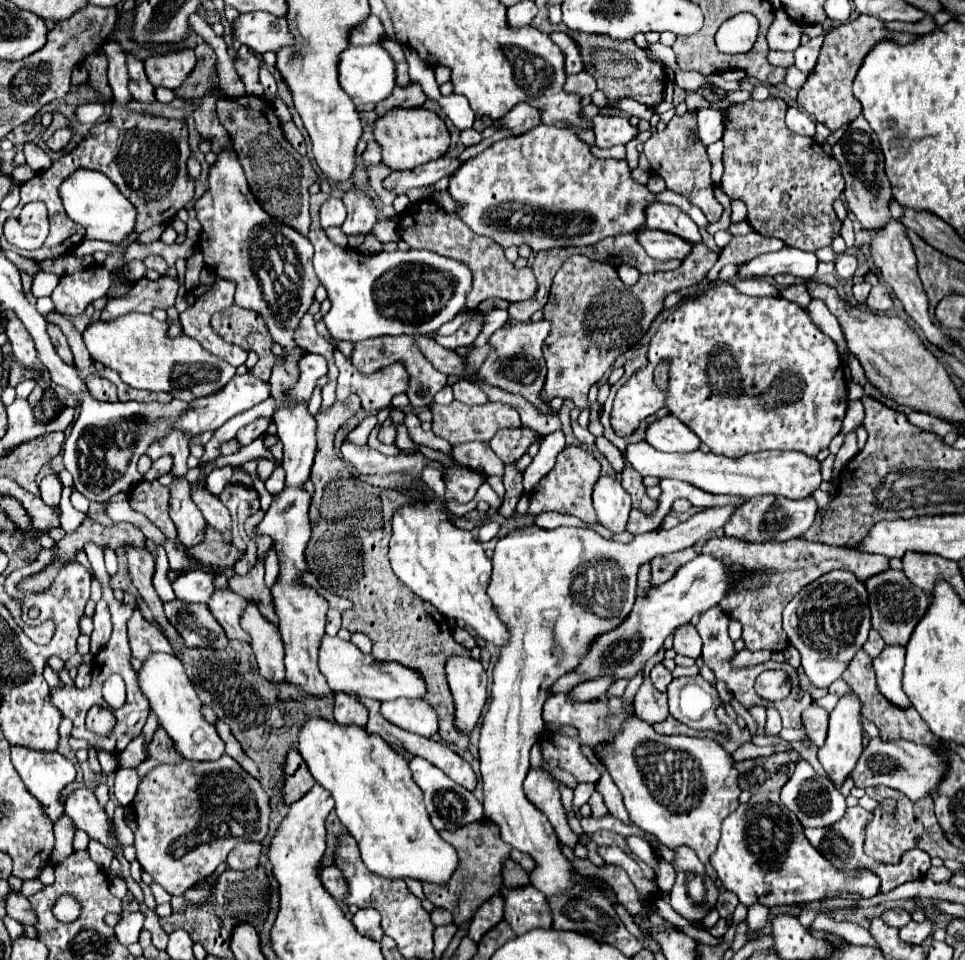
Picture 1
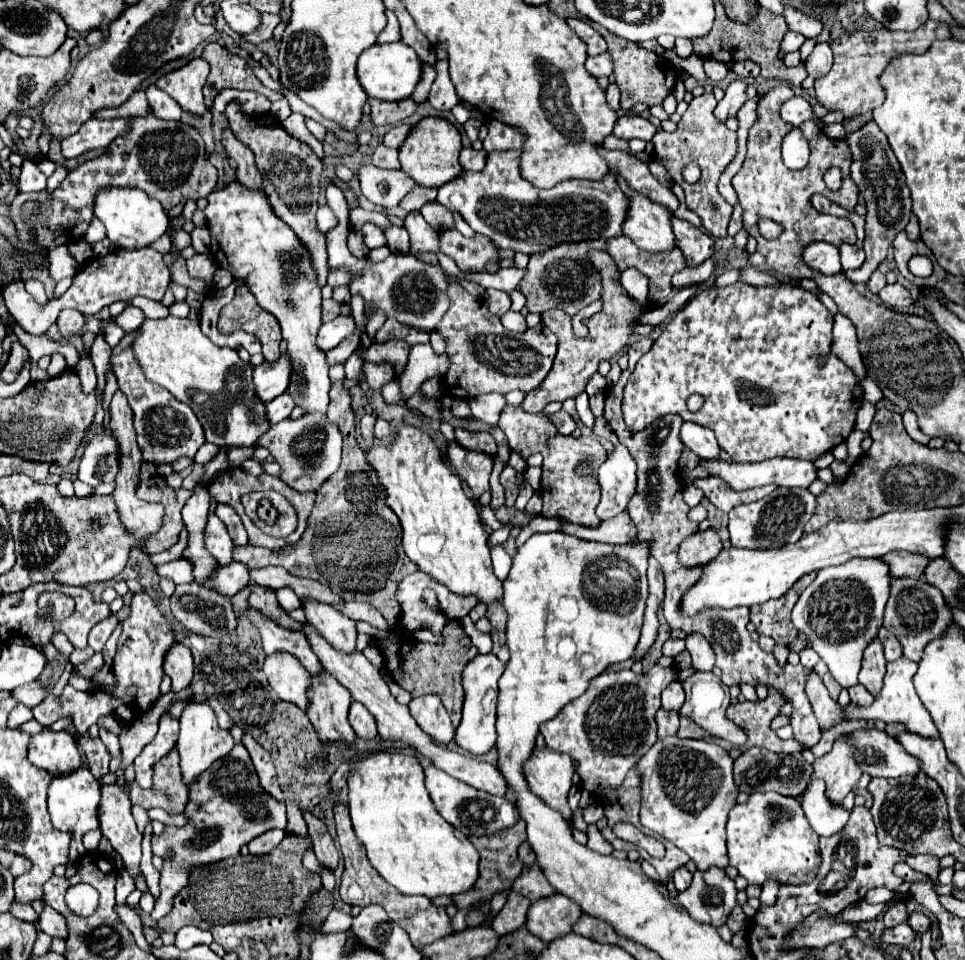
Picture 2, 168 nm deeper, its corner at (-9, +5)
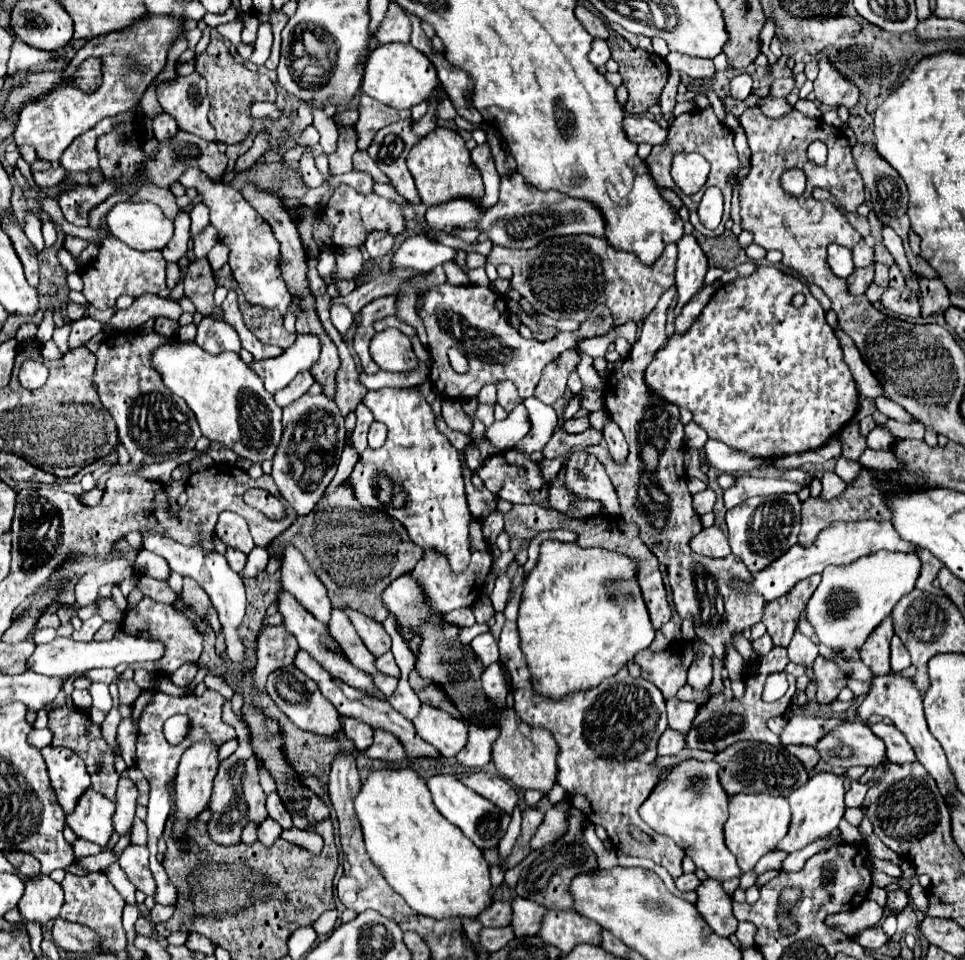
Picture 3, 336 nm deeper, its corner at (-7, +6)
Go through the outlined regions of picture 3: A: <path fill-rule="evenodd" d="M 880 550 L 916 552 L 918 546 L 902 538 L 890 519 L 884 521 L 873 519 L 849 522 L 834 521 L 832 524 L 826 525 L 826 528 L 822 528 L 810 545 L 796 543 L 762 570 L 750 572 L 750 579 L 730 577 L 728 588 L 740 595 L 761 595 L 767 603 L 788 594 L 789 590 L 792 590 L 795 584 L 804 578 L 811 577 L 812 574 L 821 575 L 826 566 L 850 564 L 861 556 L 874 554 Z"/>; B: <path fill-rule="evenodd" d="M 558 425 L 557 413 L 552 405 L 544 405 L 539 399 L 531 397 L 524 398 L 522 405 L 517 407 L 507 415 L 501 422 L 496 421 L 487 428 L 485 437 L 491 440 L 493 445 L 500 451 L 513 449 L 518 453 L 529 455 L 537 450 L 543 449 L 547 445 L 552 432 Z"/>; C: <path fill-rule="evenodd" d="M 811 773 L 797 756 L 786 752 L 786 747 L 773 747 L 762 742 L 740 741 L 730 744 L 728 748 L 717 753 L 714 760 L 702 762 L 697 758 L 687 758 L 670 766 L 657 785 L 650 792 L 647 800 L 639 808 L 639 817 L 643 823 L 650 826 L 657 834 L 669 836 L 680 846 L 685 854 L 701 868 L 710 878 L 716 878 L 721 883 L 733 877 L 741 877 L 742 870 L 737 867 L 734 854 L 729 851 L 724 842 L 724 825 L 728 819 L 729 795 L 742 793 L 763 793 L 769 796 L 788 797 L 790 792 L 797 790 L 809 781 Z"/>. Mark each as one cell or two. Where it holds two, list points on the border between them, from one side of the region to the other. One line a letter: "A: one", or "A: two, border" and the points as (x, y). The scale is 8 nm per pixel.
A: one
B: two, border (523, 404), (529, 415), (529, 431), (512, 446), (513, 448)
C: two, border (715, 759), (719, 766), (720, 784), (728, 795)

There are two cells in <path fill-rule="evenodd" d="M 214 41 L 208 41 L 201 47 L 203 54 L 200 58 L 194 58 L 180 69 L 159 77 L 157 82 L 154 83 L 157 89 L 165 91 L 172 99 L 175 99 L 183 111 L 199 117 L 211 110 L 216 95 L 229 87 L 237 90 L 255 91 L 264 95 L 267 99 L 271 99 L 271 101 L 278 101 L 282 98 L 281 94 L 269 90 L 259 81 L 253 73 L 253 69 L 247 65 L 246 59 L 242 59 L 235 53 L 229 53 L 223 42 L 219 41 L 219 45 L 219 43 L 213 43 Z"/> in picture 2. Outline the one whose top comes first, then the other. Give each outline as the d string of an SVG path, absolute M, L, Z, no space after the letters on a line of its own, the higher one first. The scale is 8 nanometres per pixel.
M208 41L201 47L203 54L200 56L210 65L209 76L202 89L207 110L213 108L216 95L229 87L255 91L271 101L278 101L282 98L281 94L269 90L259 81L253 69L247 65L246 59L242 59L235 53L229 53L223 42L219 41L219 45L219 43L213 43L214 41Z
M194 58L180 69L159 77L154 85L175 99L183 111L201 117L208 111L202 89L209 72L207 61Z

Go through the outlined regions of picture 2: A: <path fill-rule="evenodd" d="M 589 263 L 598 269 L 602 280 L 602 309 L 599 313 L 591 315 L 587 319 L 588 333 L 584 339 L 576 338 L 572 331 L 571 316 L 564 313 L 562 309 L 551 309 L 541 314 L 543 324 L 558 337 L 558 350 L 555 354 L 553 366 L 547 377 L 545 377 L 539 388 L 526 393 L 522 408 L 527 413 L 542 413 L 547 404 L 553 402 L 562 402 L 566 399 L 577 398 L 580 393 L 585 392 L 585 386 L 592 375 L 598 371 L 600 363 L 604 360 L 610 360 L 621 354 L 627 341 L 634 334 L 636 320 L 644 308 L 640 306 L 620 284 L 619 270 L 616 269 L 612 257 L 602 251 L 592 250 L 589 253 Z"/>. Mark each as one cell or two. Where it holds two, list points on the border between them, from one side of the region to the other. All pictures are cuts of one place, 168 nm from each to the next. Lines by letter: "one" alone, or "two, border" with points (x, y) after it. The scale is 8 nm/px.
A: one

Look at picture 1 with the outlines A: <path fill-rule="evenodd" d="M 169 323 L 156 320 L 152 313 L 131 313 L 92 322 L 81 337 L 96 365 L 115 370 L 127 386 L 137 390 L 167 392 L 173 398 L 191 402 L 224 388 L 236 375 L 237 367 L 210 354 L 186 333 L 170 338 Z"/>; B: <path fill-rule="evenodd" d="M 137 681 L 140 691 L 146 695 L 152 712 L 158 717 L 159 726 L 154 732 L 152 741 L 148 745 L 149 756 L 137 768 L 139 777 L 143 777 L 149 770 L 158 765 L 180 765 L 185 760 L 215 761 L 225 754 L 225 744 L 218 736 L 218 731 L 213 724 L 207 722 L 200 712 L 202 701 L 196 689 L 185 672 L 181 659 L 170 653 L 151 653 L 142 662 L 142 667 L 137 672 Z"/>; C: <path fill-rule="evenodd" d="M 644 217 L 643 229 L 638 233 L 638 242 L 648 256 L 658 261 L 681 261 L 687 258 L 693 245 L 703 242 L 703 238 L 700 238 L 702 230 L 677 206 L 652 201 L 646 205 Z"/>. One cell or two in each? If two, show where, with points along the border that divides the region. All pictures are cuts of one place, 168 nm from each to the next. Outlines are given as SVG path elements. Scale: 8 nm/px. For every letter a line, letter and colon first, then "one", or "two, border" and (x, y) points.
A: one
B: two, border (161, 724), (173, 742), (174, 748), (183, 758)
C: two, border (643, 227), (657, 228), (669, 233), (675, 233), (692, 245)

